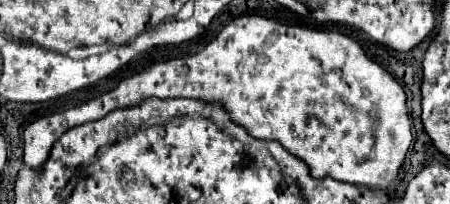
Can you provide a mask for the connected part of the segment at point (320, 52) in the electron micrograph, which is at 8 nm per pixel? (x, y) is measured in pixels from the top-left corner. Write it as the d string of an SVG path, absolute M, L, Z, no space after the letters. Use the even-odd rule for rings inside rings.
M239 16L231 24L227 24L213 42L208 43L196 54L151 64L125 78L115 90L99 98L93 98L71 110L49 114L31 122L23 132L25 164L31 168L41 168L49 156L51 146L63 132L85 122L101 120L107 112L115 108L135 106L147 96L199 98L205 102L221 102L225 110L231 114L231 118L237 124L241 124L251 136L261 138L261 140L279 140L287 150L291 150L291 154L305 160L315 178L331 176L341 182L365 184L371 188L375 186L387 188L397 178L399 168L405 160L405 154L413 142L411 118L407 114L403 88L395 82L391 74L387 74L381 66L377 66L377 62L373 62L363 54L363 48L358 41L335 29L316 30L298 25L285 26L263 16ZM323 102L335 102L331 110L339 110L339 113L343 113L343 110L351 110L359 114L359 118L367 114L371 120L371 126L369 126L371 138L365 138L365 140L355 138L355 134L341 130L341 126L331 126L331 118L317 118L318 113L325 113Z

